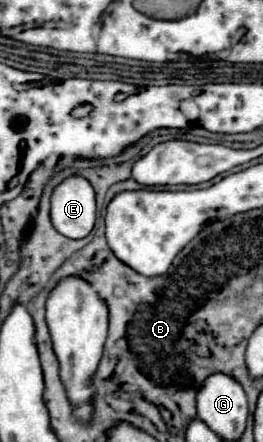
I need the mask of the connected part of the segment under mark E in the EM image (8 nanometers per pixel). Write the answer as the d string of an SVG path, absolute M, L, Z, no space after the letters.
M81 175L63 179L51 195L51 223L71 239L81 239L95 225L95 193L91 183Z

